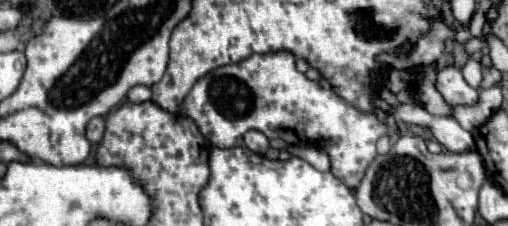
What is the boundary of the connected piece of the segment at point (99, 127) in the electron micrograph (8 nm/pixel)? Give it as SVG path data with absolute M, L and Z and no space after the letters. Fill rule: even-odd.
M102 117L90 119L90 121L88 121L88 127L86 127L86 139L88 139L90 143L100 143L102 133L104 133L104 119L102 119Z

